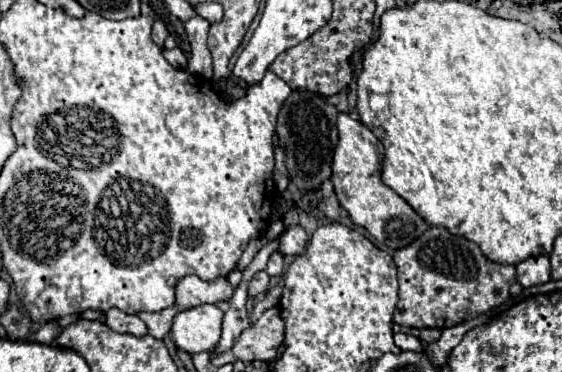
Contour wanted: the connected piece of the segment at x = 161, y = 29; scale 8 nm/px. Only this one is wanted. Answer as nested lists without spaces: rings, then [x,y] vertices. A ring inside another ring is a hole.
[[[156,20],[154,22],[154,28],[152,28],[152,40],[162,48],[164,46],[164,40],[168,36],[168,30],[166,30],[166,24],[162,20]]]

